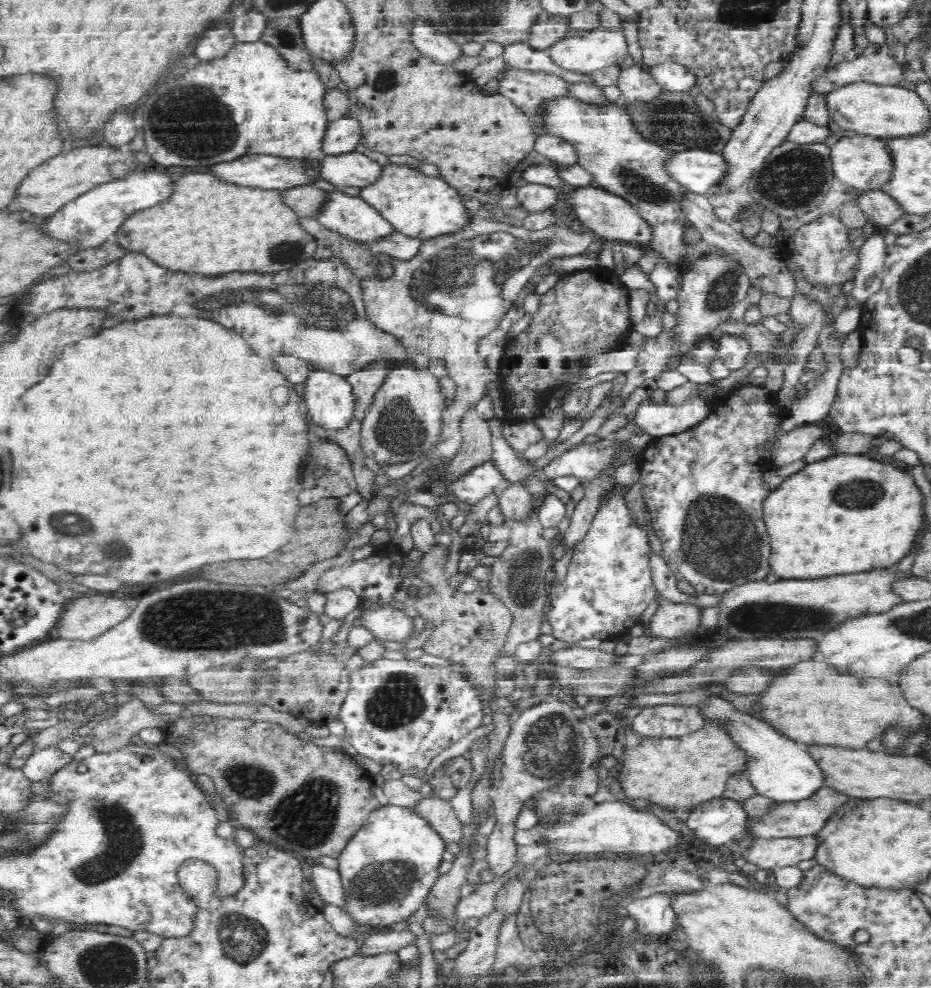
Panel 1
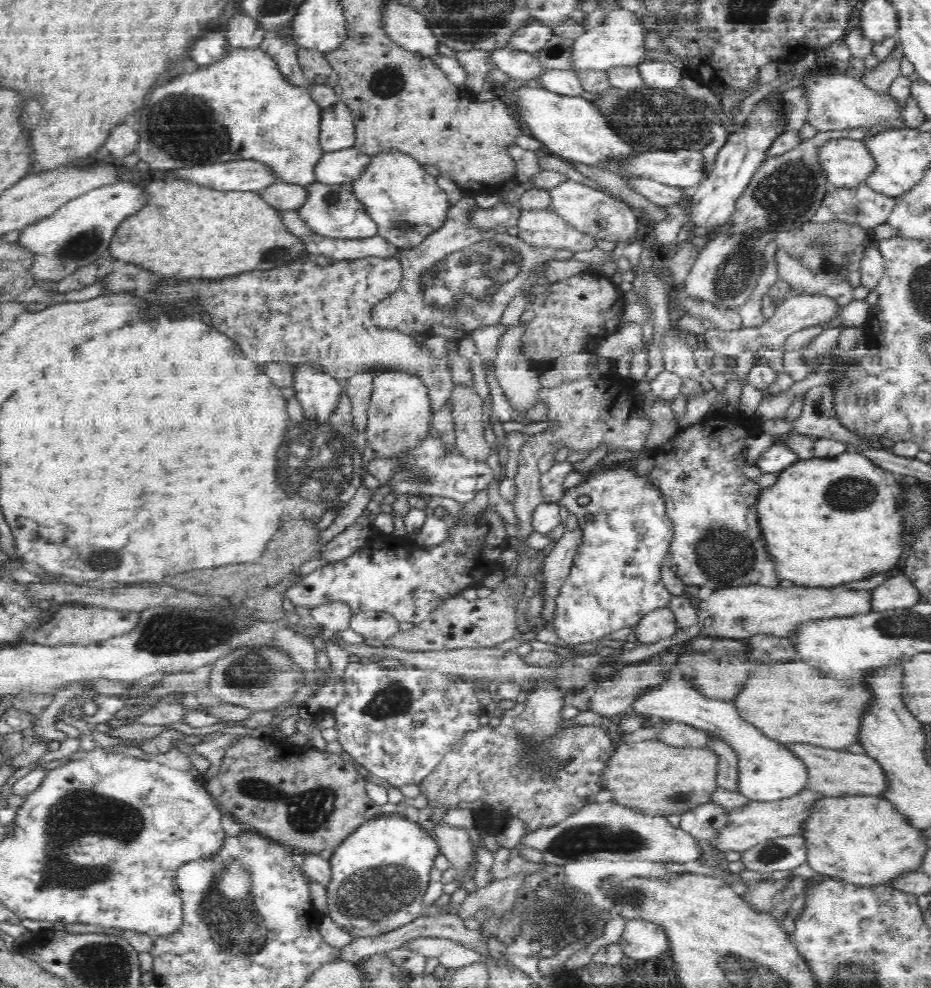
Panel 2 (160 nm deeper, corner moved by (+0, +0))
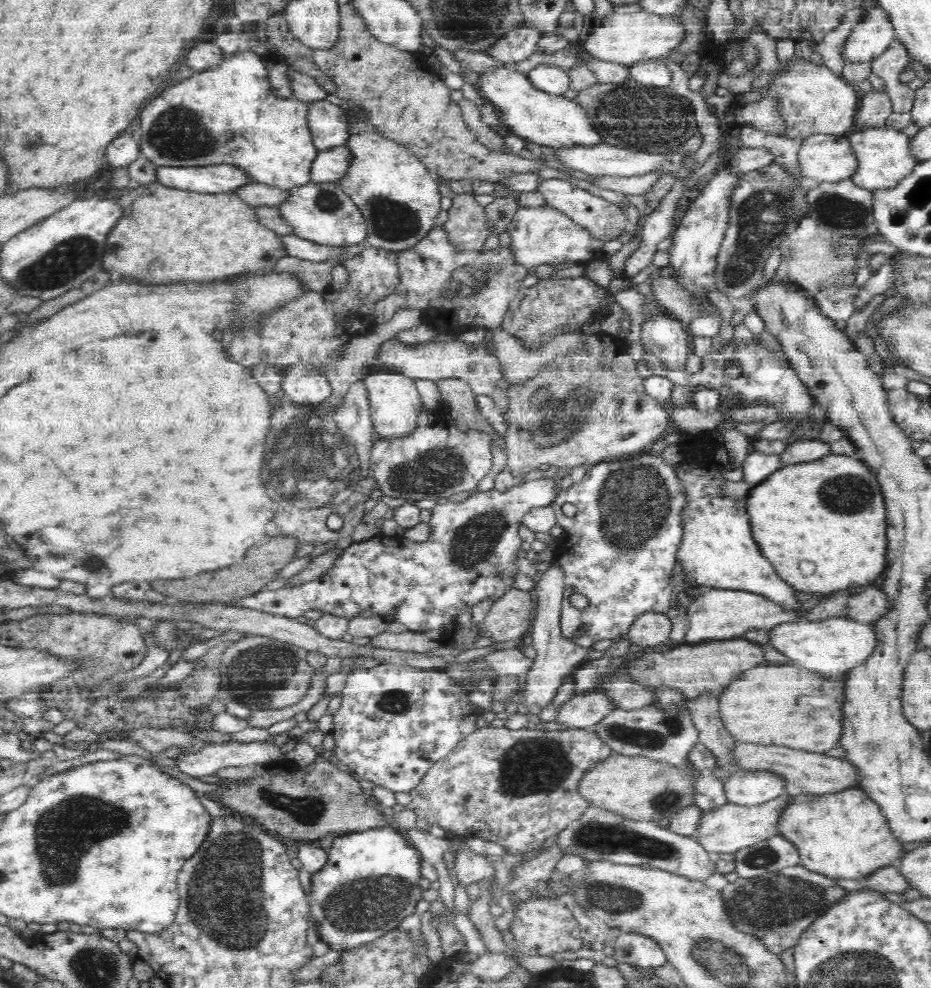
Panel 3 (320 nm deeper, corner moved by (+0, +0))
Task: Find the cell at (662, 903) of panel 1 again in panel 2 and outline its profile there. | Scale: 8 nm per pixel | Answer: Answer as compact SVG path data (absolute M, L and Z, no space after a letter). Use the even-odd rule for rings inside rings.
M635 917L627 920L618 943L625 956L642 961L669 952L670 942L666 929L660 923Z

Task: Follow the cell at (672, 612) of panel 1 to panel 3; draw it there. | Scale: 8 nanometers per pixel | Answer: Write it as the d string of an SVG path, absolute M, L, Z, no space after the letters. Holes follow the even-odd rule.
M646 612L638 616L626 637L638 646L661 646L670 636L671 626L671 620L666 613Z

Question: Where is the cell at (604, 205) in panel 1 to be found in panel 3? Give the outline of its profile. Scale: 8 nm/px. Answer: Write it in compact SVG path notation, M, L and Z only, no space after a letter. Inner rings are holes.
M546 179L537 190L544 195L549 207L555 208L562 215L570 218L574 224L586 229L588 235L596 240L608 242L633 229L625 210L570 183L567 179Z

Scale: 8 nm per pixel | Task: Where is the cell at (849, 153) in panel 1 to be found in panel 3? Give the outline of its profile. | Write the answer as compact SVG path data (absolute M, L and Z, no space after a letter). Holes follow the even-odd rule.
M841 135L805 137L797 157L806 178L816 183L850 180L860 166L853 145Z

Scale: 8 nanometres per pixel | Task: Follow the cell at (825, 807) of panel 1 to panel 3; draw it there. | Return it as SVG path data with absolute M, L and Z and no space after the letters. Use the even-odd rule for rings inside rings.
M785 792L782 796L762 804L744 806L743 804L728 803L714 810L705 811L700 828L692 836L702 844L708 854L712 854L714 857L720 853L735 854L743 848L780 835L781 818L787 813L795 798L796 796Z

